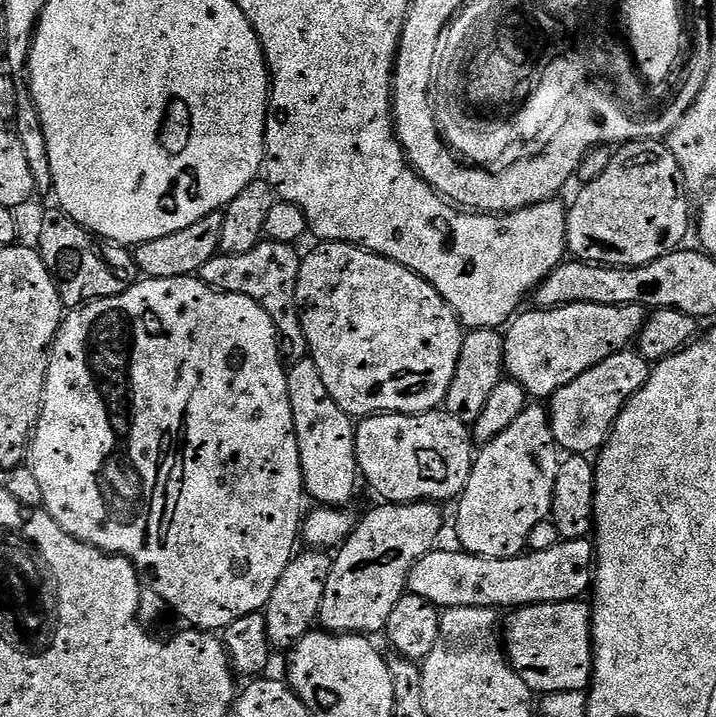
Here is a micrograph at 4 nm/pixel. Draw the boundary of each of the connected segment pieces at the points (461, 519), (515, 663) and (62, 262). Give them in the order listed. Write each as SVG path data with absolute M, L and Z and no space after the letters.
M529 406L522 410L522 414L518 414L518 419L511 426L506 426L506 430L498 434L498 438L483 445L475 453L470 478L455 505L456 536L460 539L459 547L463 551L482 558L514 558L527 549L530 530L552 515L554 478L561 462L556 452L558 445L548 421L547 407Z
M583 599L567 600L566 602L558 602L557 604L527 604L525 608L517 608L511 613L512 616L508 620L508 633L503 633L502 640L506 645L506 655L512 664L512 668L520 677L522 682L526 682L526 686L534 694L545 694L558 691L580 691L587 689L592 683L592 610L591 607Z
M59 210L48 212L40 220L40 244L38 251L48 273L56 284L65 309L79 308L92 300L110 298L122 294L138 279L133 253L123 244L101 240L75 224L67 214Z

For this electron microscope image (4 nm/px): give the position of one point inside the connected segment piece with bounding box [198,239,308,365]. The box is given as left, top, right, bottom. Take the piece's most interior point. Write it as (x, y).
(269, 273)

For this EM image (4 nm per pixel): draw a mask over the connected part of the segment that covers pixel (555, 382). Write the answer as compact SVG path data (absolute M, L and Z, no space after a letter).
M567 304L561 308L536 308L527 312L527 310L521 311L519 315L515 317L507 325L506 331L503 333L504 338L504 371L507 379L518 382L525 390L528 391L529 397L536 398L536 396L544 396L543 398L550 398L554 393L558 391L562 386L566 386L570 382L574 382L574 378L578 378L578 374L586 374L586 370L590 370L590 366L598 366L598 362L602 362L606 358L610 358L614 354L625 351L629 347L628 344L637 339L640 334L640 330L644 325L646 319L646 310L641 304L627 304L626 306L602 306L601 304Z

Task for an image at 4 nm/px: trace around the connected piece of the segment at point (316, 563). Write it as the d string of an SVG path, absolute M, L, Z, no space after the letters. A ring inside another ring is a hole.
M324 550L302 552L293 555L282 578L278 578L278 586L274 586L274 594L270 594L270 602L262 609L266 618L266 634L276 650L291 649L307 632L313 631L320 618L322 594L326 594L326 578L330 578L333 557Z

